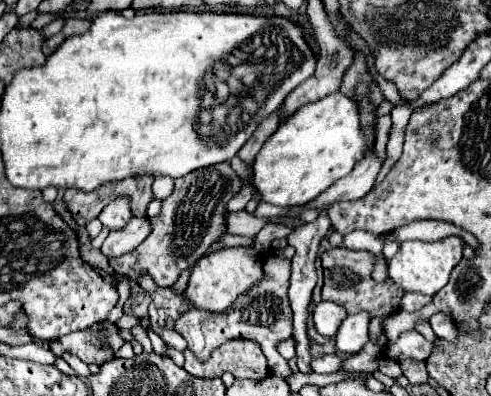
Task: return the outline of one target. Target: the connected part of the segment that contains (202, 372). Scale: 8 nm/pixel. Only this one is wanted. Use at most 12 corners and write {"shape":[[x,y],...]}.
{"shape":[[226,340],[208,362],[184,350],[184,368],[200,378],[232,372],[264,380],[266,356],[254,340]]}

